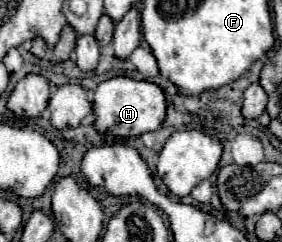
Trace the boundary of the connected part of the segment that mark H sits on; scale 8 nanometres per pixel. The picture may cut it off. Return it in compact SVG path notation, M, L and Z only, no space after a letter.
M116 76L104 80L94 90L94 112L96 122L94 128L98 132L108 132L114 136L130 138L140 136L150 130L158 130L166 118L166 94L164 90L148 80L134 80L128 76Z

